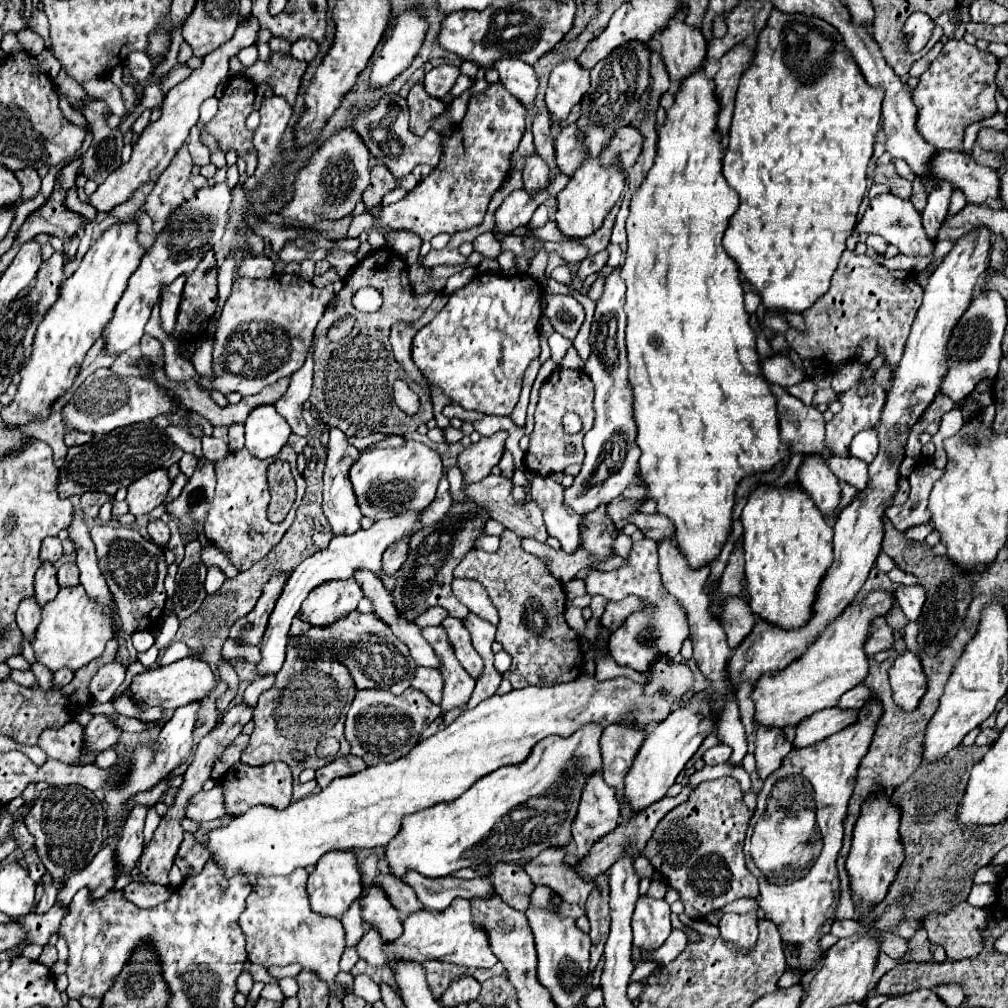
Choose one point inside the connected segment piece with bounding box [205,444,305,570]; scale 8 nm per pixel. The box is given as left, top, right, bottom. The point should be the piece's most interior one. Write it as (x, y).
(239, 525)

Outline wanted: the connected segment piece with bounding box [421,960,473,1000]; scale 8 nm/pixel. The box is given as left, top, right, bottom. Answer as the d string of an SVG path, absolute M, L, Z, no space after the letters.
M439 960L423 962L421 966L425 966L425 970L427 970L427 984L429 984L429 990L431 990L435 1000L441 998L441 994L445 992L445 988L451 984L453 978L473 972L469 968L461 968L461 966L455 966L451 962L439 962Z

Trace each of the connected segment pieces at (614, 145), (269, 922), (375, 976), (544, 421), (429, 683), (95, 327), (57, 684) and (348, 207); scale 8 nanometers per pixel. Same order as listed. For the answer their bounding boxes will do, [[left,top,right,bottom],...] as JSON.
[[603,126,643,170],[239,868,347,996],[351,960,397,992],[525,370,593,474],[411,666,443,704],[3,222,147,426],[51,668,73,688],[281,128,371,226]]

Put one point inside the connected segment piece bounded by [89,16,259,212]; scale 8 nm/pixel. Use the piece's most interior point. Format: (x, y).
(160, 140)

